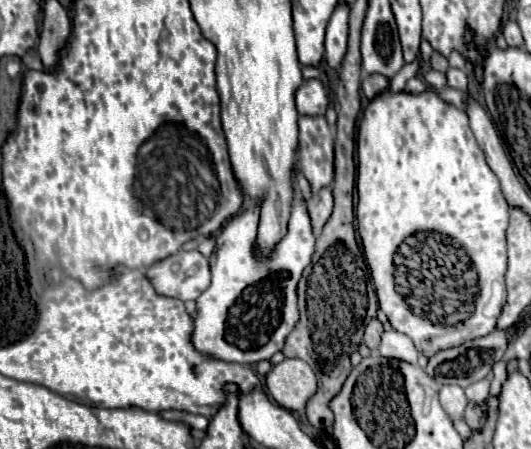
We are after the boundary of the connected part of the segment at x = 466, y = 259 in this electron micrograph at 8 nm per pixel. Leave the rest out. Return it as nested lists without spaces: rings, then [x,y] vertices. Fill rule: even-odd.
[[[385,90],[381,92],[379,96],[375,96],[369,106],[365,108],[363,112],[363,120],[359,122],[359,132],[357,132],[357,158],[359,158],[359,168],[357,168],[357,210],[355,210],[355,216],[357,216],[357,230],[359,230],[359,236],[361,236],[361,242],[363,242],[363,252],[365,252],[365,258],[367,258],[367,264],[371,268],[371,278],[373,278],[373,284],[375,284],[375,290],[377,290],[377,296],[379,296],[379,306],[381,310],[385,312],[389,324],[393,330],[401,332],[401,334],[407,334],[413,342],[415,342],[415,348],[425,354],[427,358],[431,358],[435,352],[439,350],[445,350],[445,348],[453,348],[453,346],[459,346],[467,340],[475,340],[479,336],[487,336],[495,330],[495,322],[499,318],[499,312],[505,304],[505,298],[507,298],[507,290],[505,290],[505,270],[507,270],[507,242],[505,242],[505,230],[507,230],[507,224],[509,224],[509,206],[507,202],[503,200],[503,192],[499,188],[499,180],[495,180],[495,174],[491,172],[491,168],[487,166],[485,162],[485,156],[483,156],[483,150],[479,148],[479,144],[475,142],[475,136],[469,128],[469,118],[463,110],[455,108],[453,104],[447,104],[437,92],[433,90],[425,90],[421,94],[409,94],[409,92],[391,92],[391,90]]]

